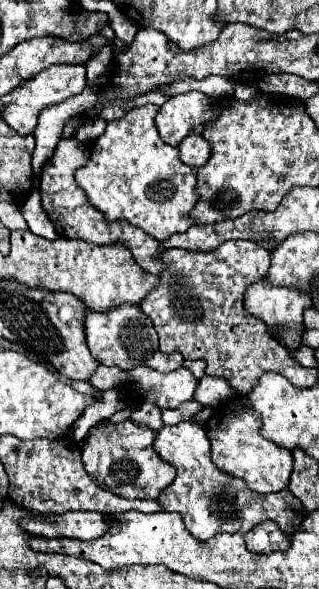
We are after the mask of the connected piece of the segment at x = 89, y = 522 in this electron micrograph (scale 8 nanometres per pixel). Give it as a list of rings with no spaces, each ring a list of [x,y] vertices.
[[[65,512],[57,520],[21,520],[21,528],[31,534],[45,538],[79,538],[79,540],[97,540],[101,534],[109,532],[109,516],[101,512]]]

